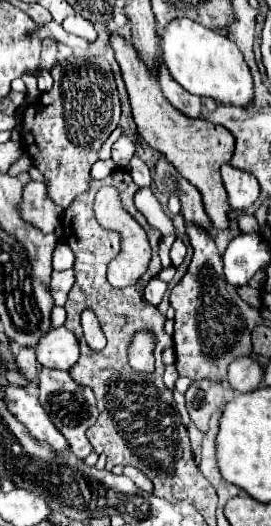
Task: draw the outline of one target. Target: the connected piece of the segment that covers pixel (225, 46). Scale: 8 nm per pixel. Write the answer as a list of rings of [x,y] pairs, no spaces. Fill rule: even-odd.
[[[187,17],[175,19],[167,25],[161,41],[163,61],[169,67],[171,77],[189,93],[199,97],[211,97],[223,105],[247,107],[255,99],[253,77],[243,59],[239,47],[221,33],[215,33]]]

